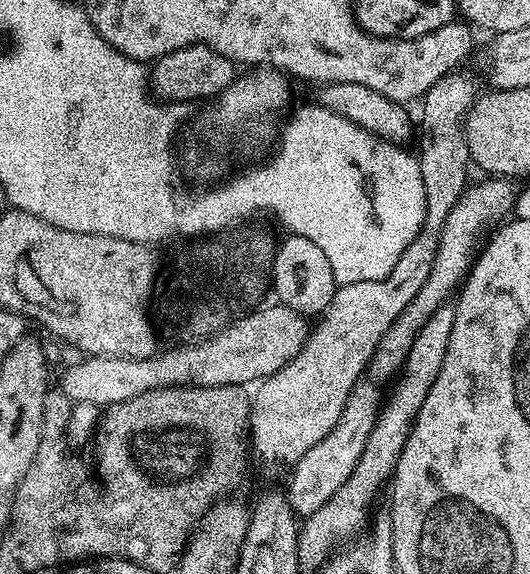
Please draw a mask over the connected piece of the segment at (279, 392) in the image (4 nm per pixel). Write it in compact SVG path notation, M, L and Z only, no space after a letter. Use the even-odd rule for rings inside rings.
M455 69L436 81L436 85L432 85L432 89L428 89L420 100L422 120L416 123L416 154L420 177L424 177L426 198L424 226L420 233L412 245L404 249L400 261L396 261L388 277L339 285L326 310L313 324L300 353L296 353L284 369L272 373L253 388L248 439L253 454L255 451L264 462L292 465L300 461L312 445L324 441L324 437L332 433L336 421L340 421L350 390L363 376L376 345L380 345L380 337L388 333L396 317L428 279L436 261L442 226L452 205L456 205L466 191L466 170L472 167L462 129L471 105L478 99L480 88L477 81L463 71Z

